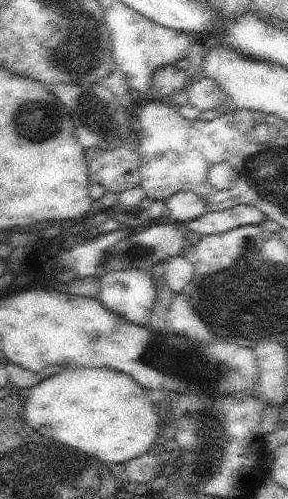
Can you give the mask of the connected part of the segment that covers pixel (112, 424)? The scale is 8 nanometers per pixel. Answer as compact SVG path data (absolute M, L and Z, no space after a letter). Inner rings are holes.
M65 367L35 384L25 400L24 420L40 434L108 464L125 464L164 438L158 408L131 376L106 367Z

